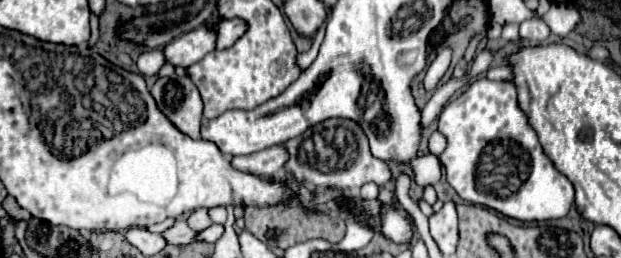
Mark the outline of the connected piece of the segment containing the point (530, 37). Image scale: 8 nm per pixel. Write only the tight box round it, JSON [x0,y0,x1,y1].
[520,20,550,42]

